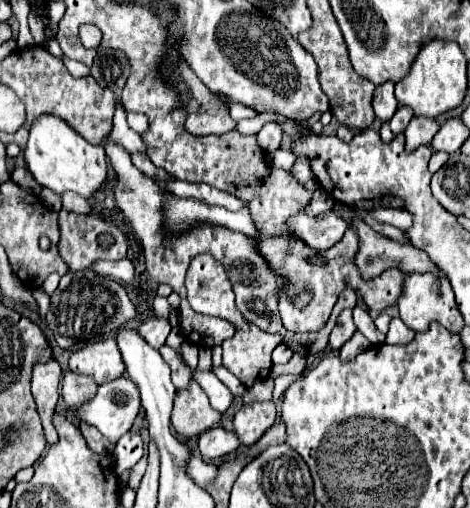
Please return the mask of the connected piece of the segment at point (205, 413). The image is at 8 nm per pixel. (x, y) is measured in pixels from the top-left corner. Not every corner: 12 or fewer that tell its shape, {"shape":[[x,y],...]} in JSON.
{"shape":[[196,381],[176,392],[170,422],[185,441],[222,414]]}

